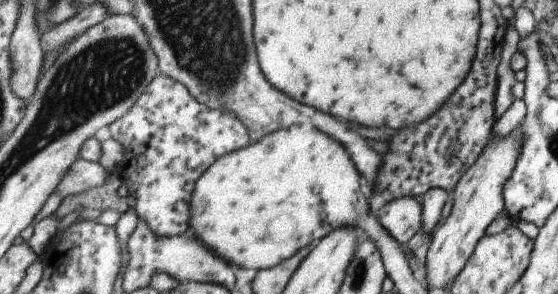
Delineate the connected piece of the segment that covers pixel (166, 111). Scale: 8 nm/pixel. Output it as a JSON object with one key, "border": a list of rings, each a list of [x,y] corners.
{"border":[[[166,75],[154,78],[137,104],[118,121],[109,125],[111,137],[124,147],[124,156],[116,166],[120,170],[122,191],[137,198],[134,210],[144,218],[158,236],[182,236],[191,229],[191,201],[198,180],[226,154],[248,147],[252,141],[248,127],[236,114],[215,110],[199,102],[179,81]]]}

